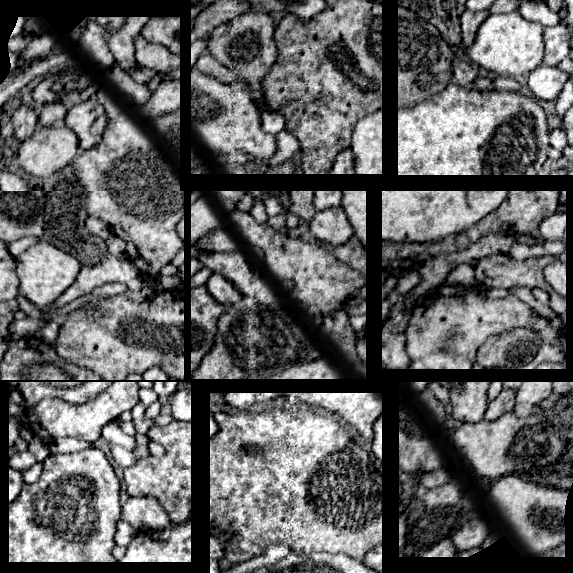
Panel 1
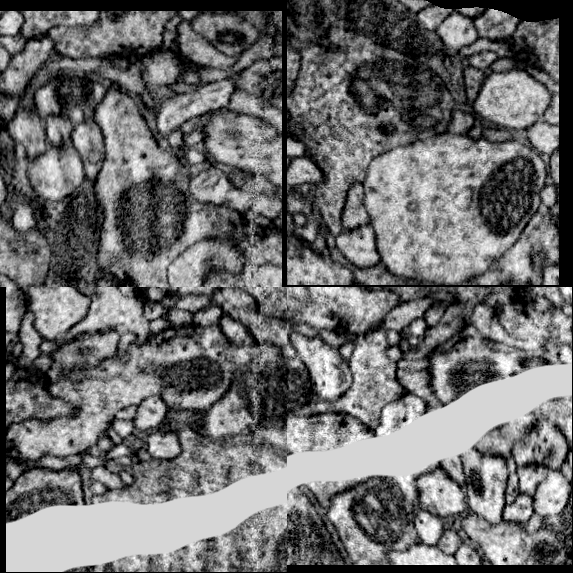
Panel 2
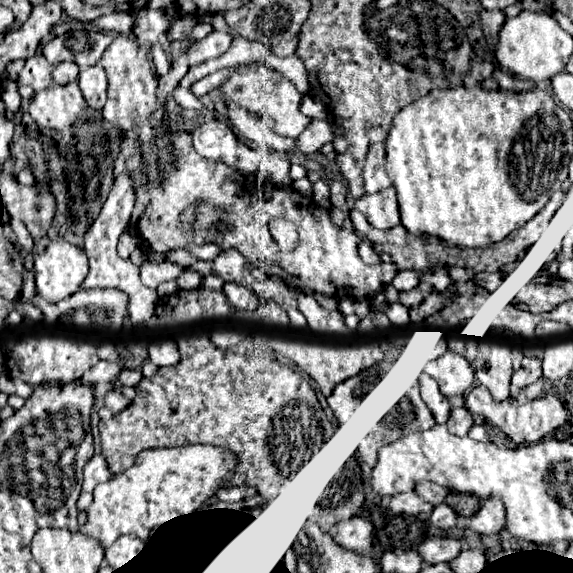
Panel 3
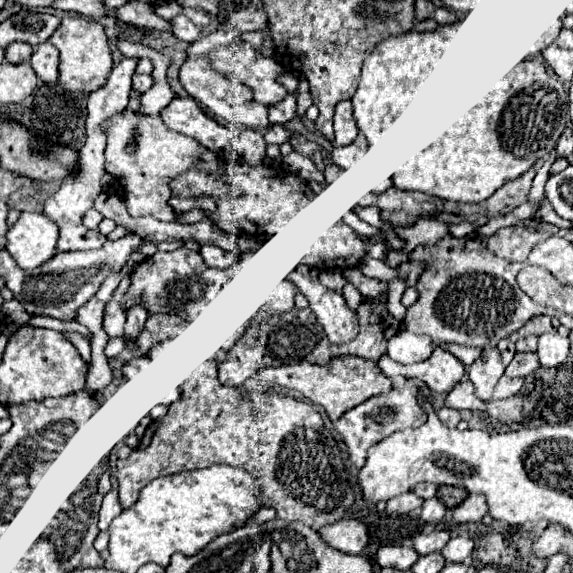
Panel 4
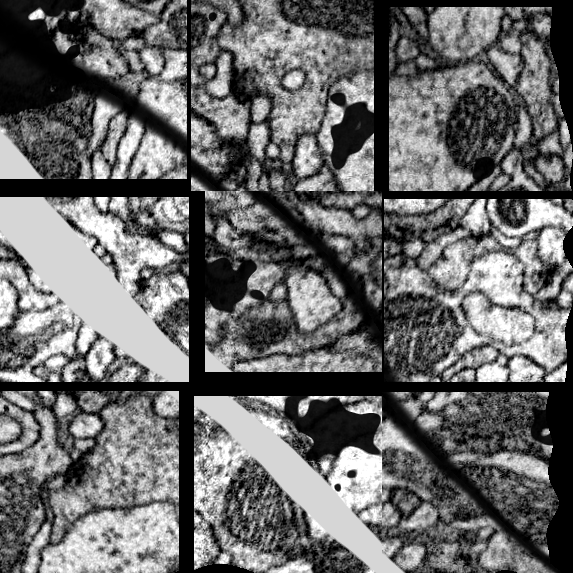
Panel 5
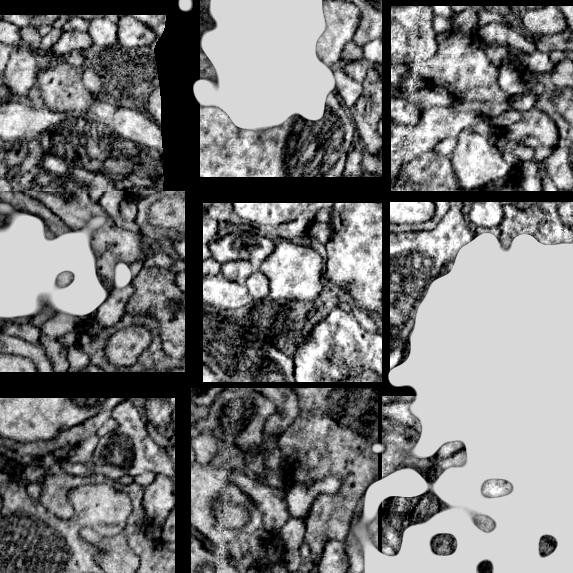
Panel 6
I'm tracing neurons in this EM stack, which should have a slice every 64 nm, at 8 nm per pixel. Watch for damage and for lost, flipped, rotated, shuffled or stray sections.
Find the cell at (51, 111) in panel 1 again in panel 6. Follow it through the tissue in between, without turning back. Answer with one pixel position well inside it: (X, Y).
(237, 271)

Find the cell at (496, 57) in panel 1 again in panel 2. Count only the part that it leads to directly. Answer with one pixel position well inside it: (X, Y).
(512, 99)

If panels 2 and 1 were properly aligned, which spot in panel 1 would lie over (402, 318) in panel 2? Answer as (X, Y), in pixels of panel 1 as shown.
(361, 295)

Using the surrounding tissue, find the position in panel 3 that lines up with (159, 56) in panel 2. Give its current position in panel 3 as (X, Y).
(163, 3)

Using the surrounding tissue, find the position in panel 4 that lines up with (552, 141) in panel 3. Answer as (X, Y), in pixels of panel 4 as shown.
(541, 108)

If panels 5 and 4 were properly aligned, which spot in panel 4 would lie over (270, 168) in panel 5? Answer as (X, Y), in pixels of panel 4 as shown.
(312, 131)

